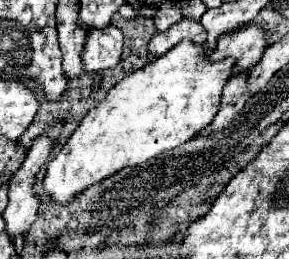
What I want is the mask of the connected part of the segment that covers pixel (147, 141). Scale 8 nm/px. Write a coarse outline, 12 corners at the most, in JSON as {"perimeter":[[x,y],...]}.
{"perimeter":[[177,43],[119,81],[49,161],[83,189],[169,151],[219,111],[231,59]]}

